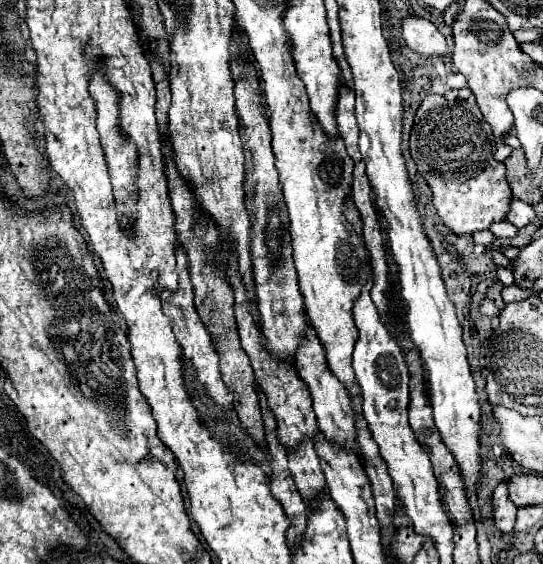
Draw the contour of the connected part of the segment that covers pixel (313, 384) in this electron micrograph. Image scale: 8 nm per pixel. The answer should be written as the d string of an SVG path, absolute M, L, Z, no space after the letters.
M307 323L307 343L303 343L303 347L299 347L299 355L295 355L295 363L297 363L297 371L299 371L301 379L309 385L309 391L313 397L313 411L317 415L317 423L319 423L321 431L335 445L357 449L351 397L347 395L347 389L343 387L343 383L339 383L339 379L335 379L335 375L331 375L331 371L327 371L325 351L323 351L315 331L311 331L311 323Z

